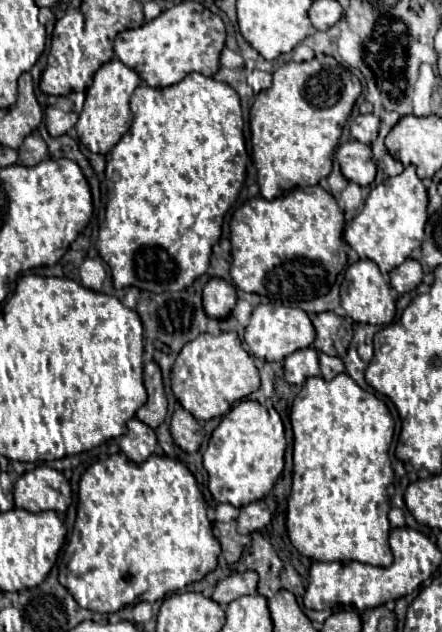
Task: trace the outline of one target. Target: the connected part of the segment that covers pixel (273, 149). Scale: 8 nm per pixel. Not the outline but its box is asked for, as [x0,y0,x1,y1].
[251,54,361,200]

